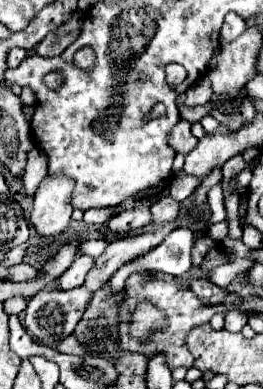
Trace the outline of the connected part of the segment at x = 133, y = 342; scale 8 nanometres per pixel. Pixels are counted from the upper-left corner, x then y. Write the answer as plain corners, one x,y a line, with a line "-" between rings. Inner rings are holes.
140,272
140,274
132,274
128,280
126,280
126,292
130,294
126,302
122,302
120,306
120,348
122,350
134,350
134,352
140,352
144,356
152,356
152,354
158,354
158,352
164,352
166,354
166,362
170,368
176,368
176,366
186,366
190,368
192,366
192,354
190,350
186,348
186,336
190,334
192,328
196,326
202,326
206,322
210,322
212,314
216,312
226,312
224,306
206,306
202,304
188,288
186,288
186,282
176,282
176,284
164,284
160,280
152,280
148,276
148,272
-
140,302
150,302
158,308
162,308
162,312
166,314
166,326
160,328
158,332
152,332
152,342
142,342
138,338
134,338
130,334
130,318
132,318
132,312
138,308

